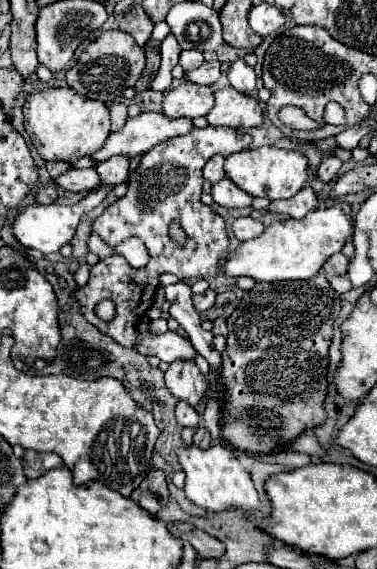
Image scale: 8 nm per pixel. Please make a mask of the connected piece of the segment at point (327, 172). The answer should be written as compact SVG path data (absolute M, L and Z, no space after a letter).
M327 156L327 158L323 160L323 164L319 166L319 170L317 170L317 180L323 182L323 184L329 184L329 182L337 176L341 164L343 164L343 162L341 162L337 156Z

